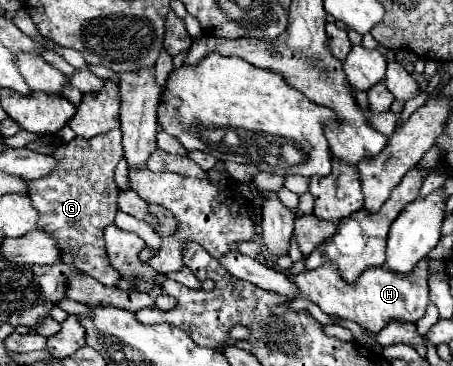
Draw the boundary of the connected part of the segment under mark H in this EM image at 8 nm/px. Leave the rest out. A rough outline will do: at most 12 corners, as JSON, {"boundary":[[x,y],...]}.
{"boundary":[[428,262],[410,274],[368,268],[354,284],[334,264],[288,276],[304,300],[364,330],[418,322]]}

